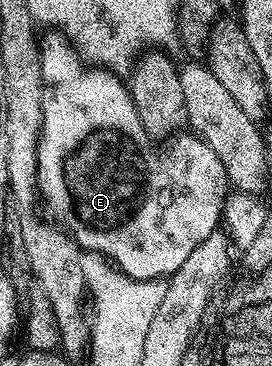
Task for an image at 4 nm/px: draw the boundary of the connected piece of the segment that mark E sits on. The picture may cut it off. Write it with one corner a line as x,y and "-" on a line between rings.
61,33
45,34
40,41
40,50
42,53
42,140
38,142
37,190
41,198
43,195
50,202
51,209
62,218
61,226
69,232
83,252
106,256
119,271
123,271
133,279
156,279
173,275
176,269
180,269
180,265
184,265
184,261
188,261
192,249
196,249
196,245
200,245
200,241
204,241
213,231
219,230
223,222
228,198
228,180
220,157
216,157
210,146
197,135
182,133
169,144
171,147
158,159
158,151
154,148
157,147
155,140
151,139
144,129
134,108
127,84
121,78
100,67
87,65

